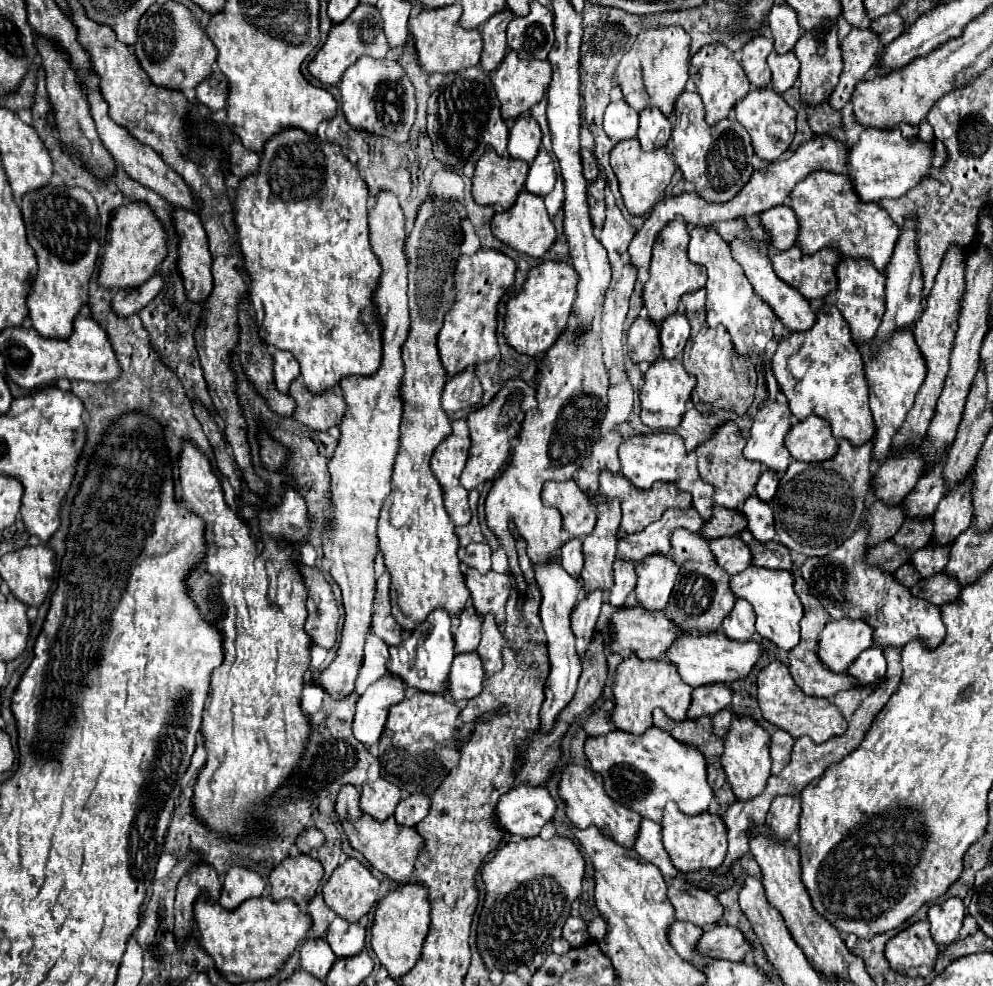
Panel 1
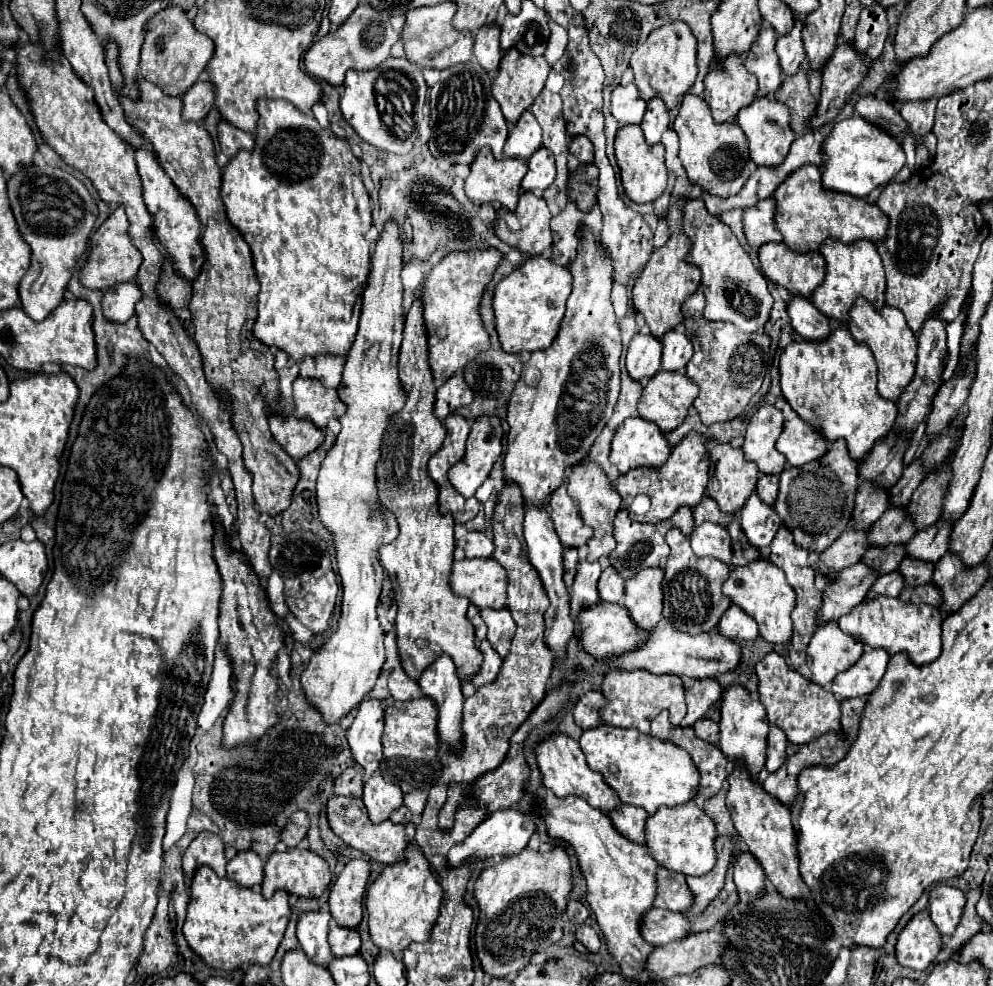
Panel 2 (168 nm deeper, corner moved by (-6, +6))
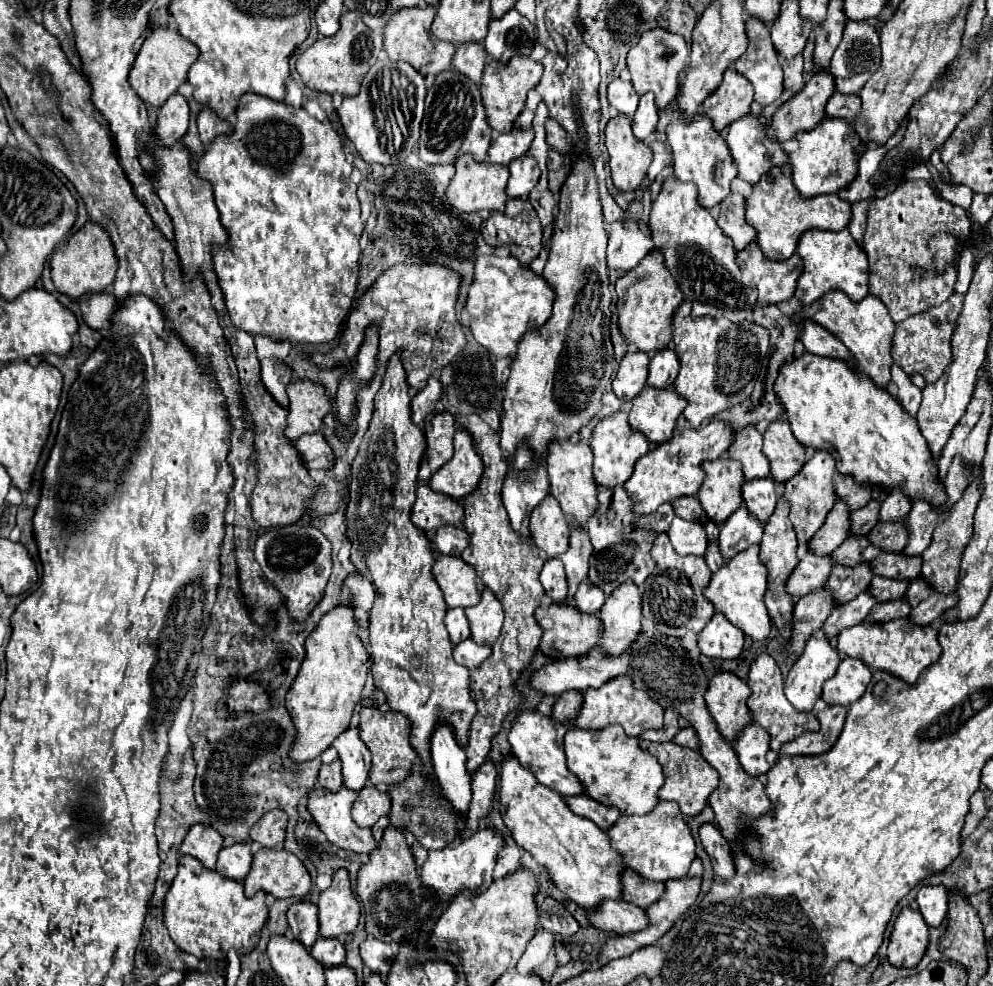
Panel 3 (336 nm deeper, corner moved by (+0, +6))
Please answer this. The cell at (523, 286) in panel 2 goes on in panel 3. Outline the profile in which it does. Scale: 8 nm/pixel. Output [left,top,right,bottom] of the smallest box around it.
[467,256,555,358]

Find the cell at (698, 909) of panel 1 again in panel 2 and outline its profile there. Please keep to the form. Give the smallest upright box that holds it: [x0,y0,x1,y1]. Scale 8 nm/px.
[653,868,693,912]

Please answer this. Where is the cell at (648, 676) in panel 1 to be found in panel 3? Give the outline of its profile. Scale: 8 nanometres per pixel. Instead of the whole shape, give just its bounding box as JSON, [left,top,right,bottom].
[577,676,663,736]

